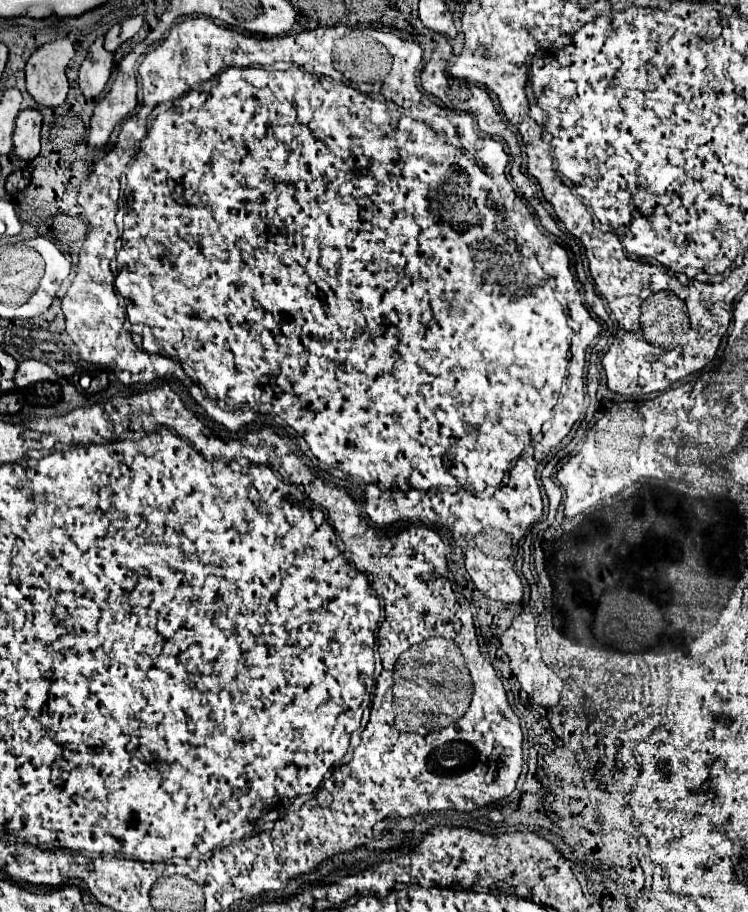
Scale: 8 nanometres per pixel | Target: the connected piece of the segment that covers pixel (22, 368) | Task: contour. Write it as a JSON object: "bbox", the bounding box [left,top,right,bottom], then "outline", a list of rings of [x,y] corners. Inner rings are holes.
{"bbox":[15,360,57,390],"outline":[[[25,360],[19,362],[19,368],[15,372],[15,386],[21,390],[29,384],[43,382],[43,380],[57,380],[57,374],[53,368],[49,368],[45,362],[39,360]]]}

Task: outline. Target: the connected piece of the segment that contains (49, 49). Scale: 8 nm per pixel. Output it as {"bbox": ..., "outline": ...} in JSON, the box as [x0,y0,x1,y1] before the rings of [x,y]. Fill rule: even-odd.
{"bbox":[25,38,73,108],"outline":[[[63,38],[37,48],[25,64],[27,92],[35,102],[55,108],[61,106],[69,92],[65,68],[73,58],[73,42]]]}

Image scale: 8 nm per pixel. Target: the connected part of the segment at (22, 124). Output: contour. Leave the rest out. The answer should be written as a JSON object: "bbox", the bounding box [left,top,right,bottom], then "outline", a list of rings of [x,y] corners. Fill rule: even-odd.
{"bbox":[13,108,41,162],"outline":[[[33,108],[21,110],[13,134],[15,154],[21,160],[29,162],[39,154],[39,132],[41,132],[41,112]]]}

